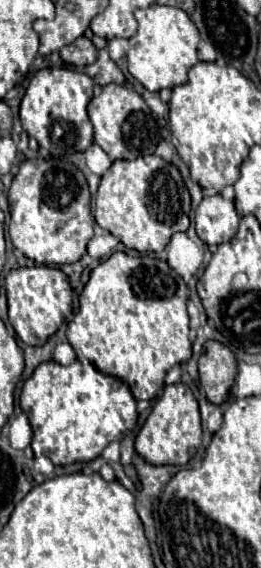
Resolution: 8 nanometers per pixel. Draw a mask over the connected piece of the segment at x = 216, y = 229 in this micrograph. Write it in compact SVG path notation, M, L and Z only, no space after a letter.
M221 195L205 197L195 211L195 229L201 241L207 245L219 245L229 241L239 227L239 215L233 201L225 201Z

